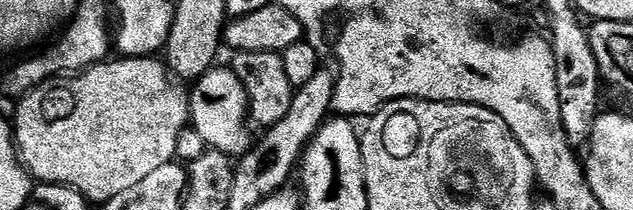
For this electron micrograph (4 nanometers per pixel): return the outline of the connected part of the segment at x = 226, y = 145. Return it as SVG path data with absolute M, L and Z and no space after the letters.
M214 66L208 73L191 85L188 97L190 126L202 134L209 149L224 152L227 156L239 158L252 147L254 136L248 133L248 95L231 67Z

